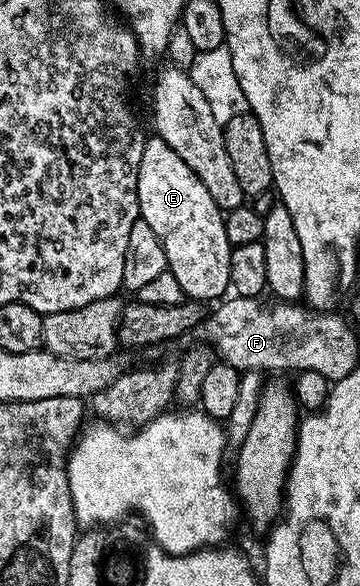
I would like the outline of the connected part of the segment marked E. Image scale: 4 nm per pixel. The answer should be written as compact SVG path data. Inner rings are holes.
M158 136L145 141L142 164L138 164L138 204L140 217L154 228L162 240L162 248L166 248L167 273L182 284L185 299L205 304L211 303L211 298L223 299L230 290L233 248L226 240L224 214L214 204L214 196L206 192L202 180L186 168L182 156Z

